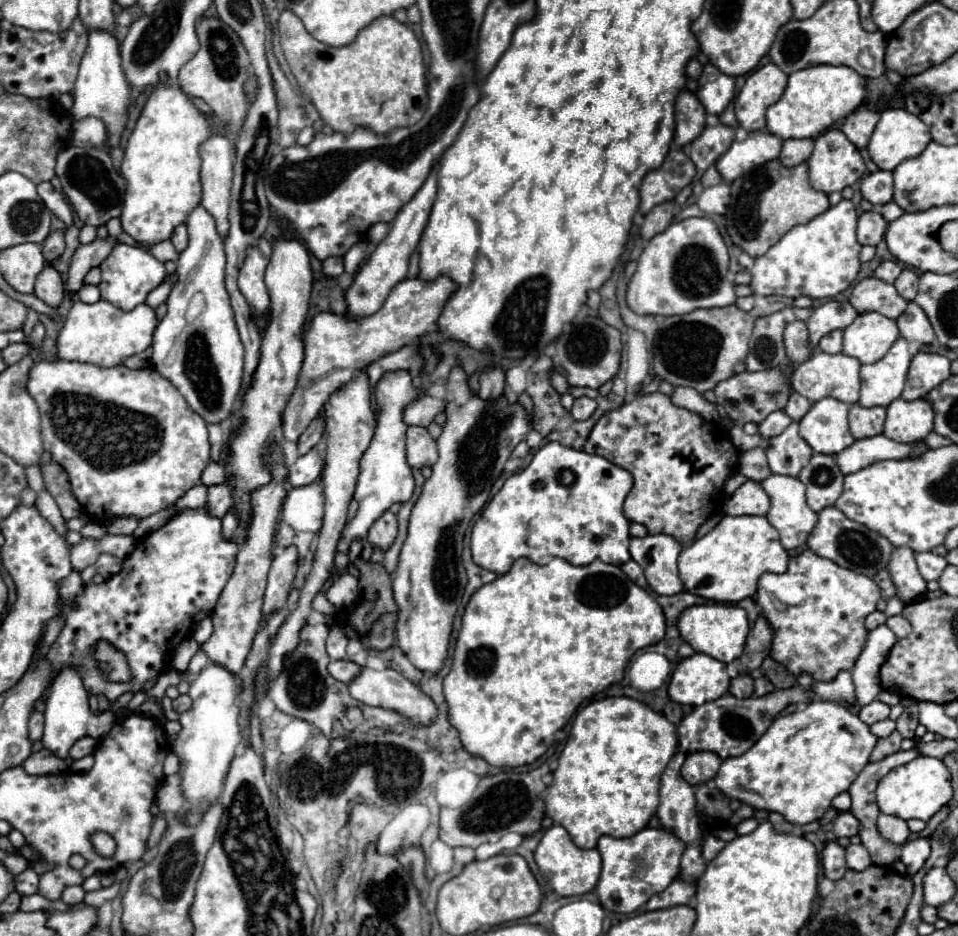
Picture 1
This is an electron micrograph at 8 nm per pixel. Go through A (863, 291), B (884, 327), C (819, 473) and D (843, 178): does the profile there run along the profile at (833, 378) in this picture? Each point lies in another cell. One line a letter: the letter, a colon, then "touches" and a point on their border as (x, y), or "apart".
A: apart
B: touches (852, 356)
C: apart
D: apart

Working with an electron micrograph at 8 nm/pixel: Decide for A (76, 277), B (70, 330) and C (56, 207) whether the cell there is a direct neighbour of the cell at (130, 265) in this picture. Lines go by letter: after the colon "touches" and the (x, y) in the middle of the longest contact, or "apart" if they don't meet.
A: touches (108, 255)
B: touches (121, 308)
C: apart

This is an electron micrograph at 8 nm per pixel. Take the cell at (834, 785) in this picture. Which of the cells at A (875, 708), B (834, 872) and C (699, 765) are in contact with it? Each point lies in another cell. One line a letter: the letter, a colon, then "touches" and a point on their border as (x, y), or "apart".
A: touches (862, 720)
B: apart
C: touches (718, 770)

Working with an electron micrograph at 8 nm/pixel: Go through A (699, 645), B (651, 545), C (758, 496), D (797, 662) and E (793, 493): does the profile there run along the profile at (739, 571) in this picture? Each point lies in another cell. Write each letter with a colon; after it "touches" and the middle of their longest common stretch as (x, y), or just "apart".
A: touches (720, 602)
B: touches (677, 569)
C: touches (744, 515)
D: touches (770, 572)
E: touches (778, 533)

